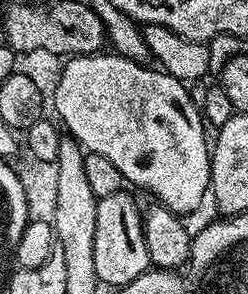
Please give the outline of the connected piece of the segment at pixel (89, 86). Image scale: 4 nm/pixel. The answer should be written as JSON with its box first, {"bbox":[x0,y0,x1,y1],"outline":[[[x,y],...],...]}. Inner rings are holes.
{"bbox":[51,53,211,215],"outline":[[[98,53],[89,56],[72,57],[64,62],[59,75],[58,85],[51,93],[55,111],[60,117],[58,117],[58,120],[65,129],[67,127],[66,132],[75,138],[86,152],[103,155],[105,159],[109,159],[109,161],[121,171],[124,180],[128,184],[133,183],[143,189],[147,189],[151,194],[156,196],[155,199],[160,204],[166,206],[172,213],[176,215],[188,215],[187,213],[195,210],[202,203],[204,197],[206,199],[211,183],[209,137],[205,135],[207,129],[198,104],[192,100],[188,86],[167,72],[155,67],[151,69],[152,67],[146,64],[133,62],[133,60],[129,60],[129,58],[116,53],[105,54],[106,53]]]}

